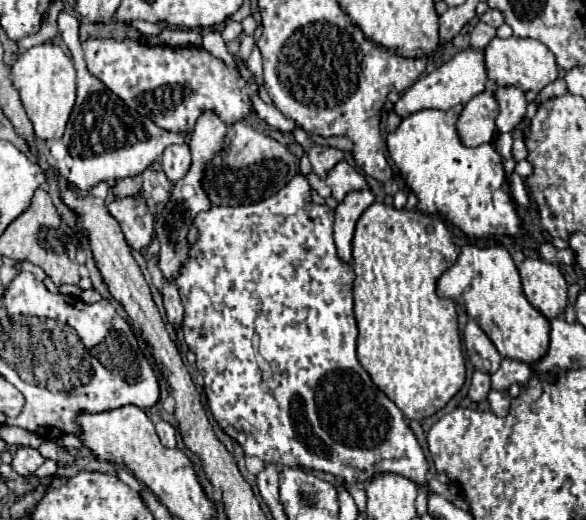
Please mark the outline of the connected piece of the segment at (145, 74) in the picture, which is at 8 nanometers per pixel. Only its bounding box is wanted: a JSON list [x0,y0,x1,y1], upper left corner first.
[81,38,259,134]

